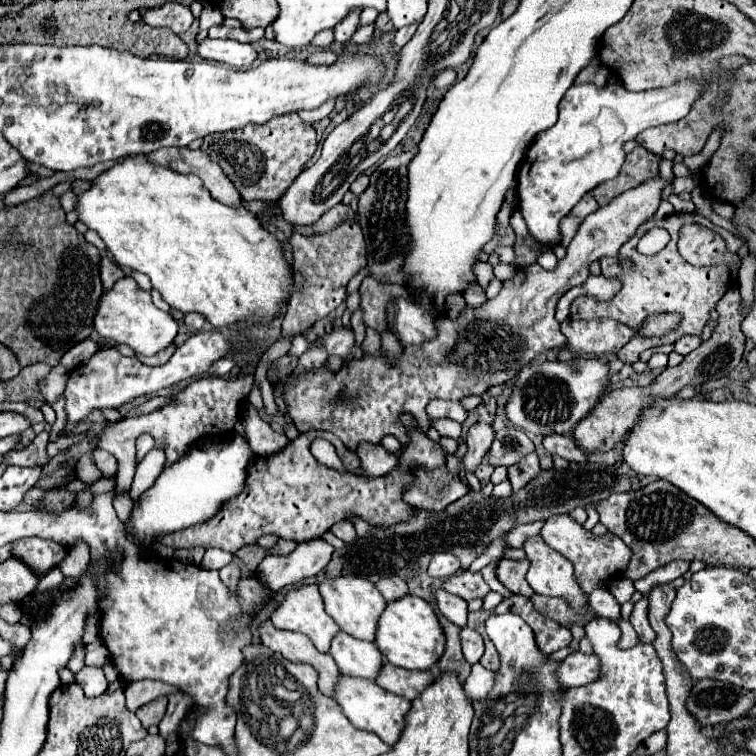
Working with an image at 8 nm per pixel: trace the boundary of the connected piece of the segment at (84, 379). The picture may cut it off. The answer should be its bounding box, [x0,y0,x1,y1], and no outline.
[65,332,231,432]

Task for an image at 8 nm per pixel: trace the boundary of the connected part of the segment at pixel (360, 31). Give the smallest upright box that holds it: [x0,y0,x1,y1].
[351,24,373,44]

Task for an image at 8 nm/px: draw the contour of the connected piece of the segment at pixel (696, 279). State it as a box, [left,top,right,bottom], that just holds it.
[571,214,743,362]

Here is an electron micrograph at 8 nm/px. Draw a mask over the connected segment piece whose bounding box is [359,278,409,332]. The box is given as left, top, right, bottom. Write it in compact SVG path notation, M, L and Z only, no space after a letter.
M371 278L363 280L359 294L361 294L361 310L363 310L365 326L375 328L377 332L387 330L385 304L399 298L399 296L409 296L403 286L379 284L377 280L371 280Z

